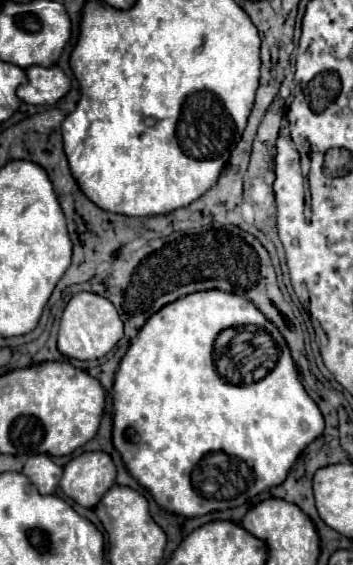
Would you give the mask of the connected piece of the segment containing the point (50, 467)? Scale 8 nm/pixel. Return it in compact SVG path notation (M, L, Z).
M33 455L23 467L23 473L43 495L51 495L57 489L57 483L63 475L63 469L53 463L49 455Z

